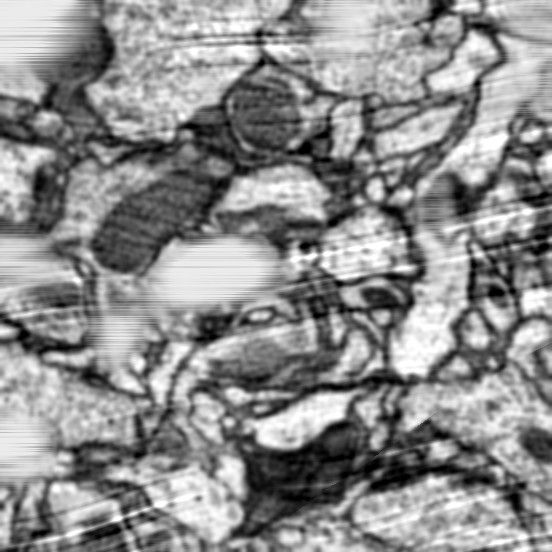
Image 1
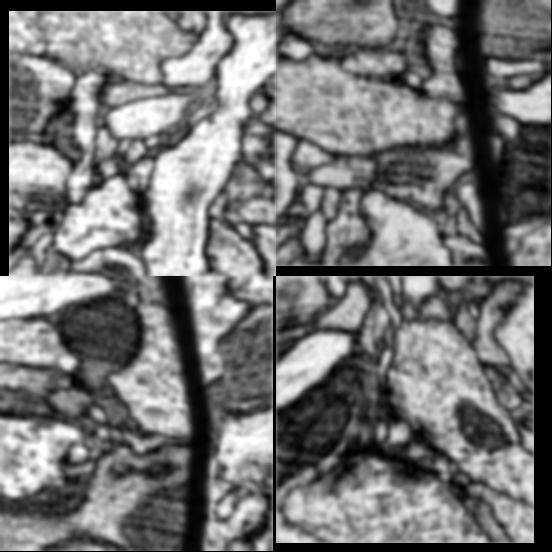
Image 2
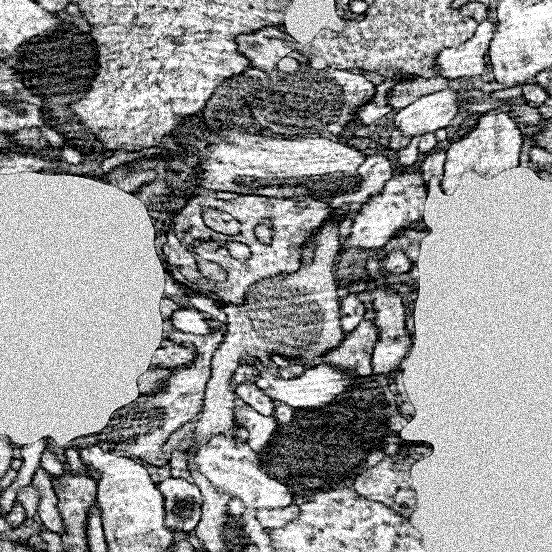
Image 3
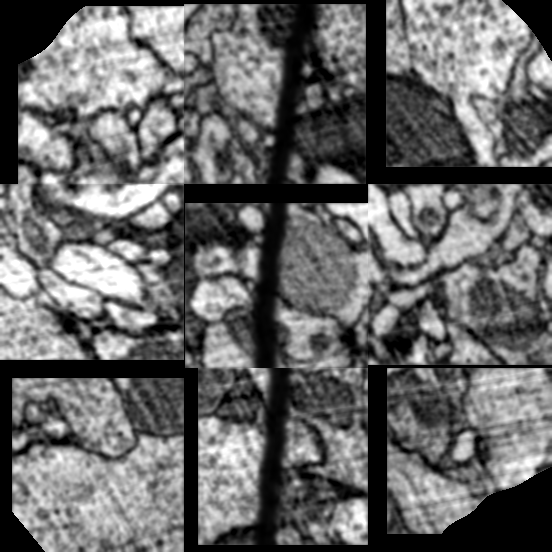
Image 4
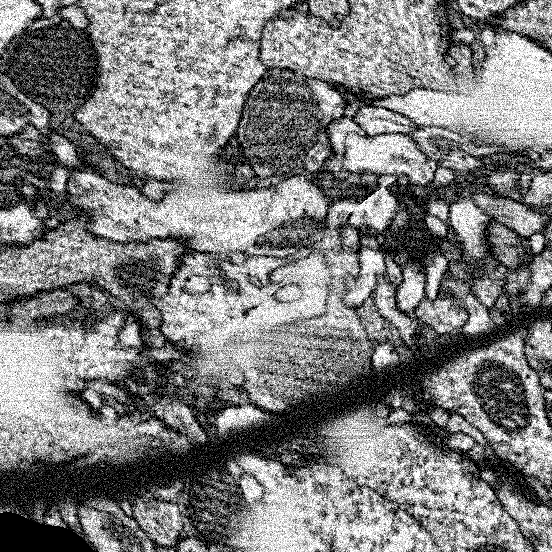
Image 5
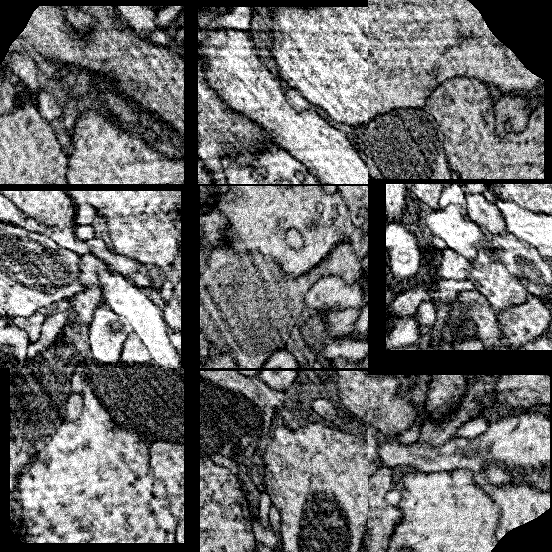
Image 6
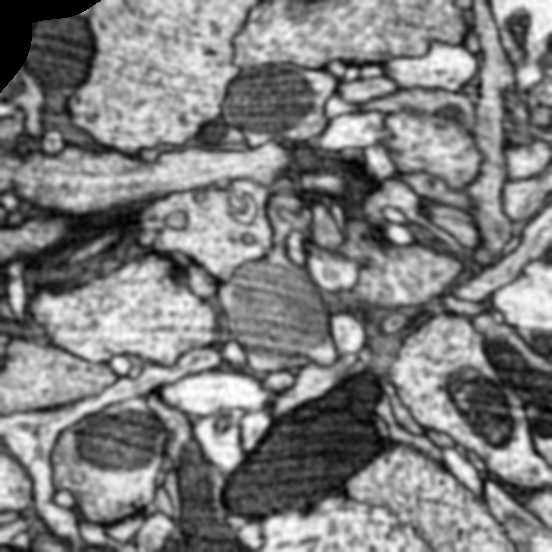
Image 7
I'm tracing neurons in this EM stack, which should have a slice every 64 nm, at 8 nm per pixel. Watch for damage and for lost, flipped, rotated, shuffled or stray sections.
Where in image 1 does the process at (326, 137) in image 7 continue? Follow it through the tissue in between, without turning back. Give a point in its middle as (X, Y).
(430, 127)

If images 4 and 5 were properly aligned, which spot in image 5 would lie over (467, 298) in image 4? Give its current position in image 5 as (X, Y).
(167, 444)

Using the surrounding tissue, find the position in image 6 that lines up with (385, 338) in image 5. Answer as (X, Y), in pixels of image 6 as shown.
(303, 353)

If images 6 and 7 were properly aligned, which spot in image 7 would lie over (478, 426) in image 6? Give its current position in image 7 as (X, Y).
(518, 240)

